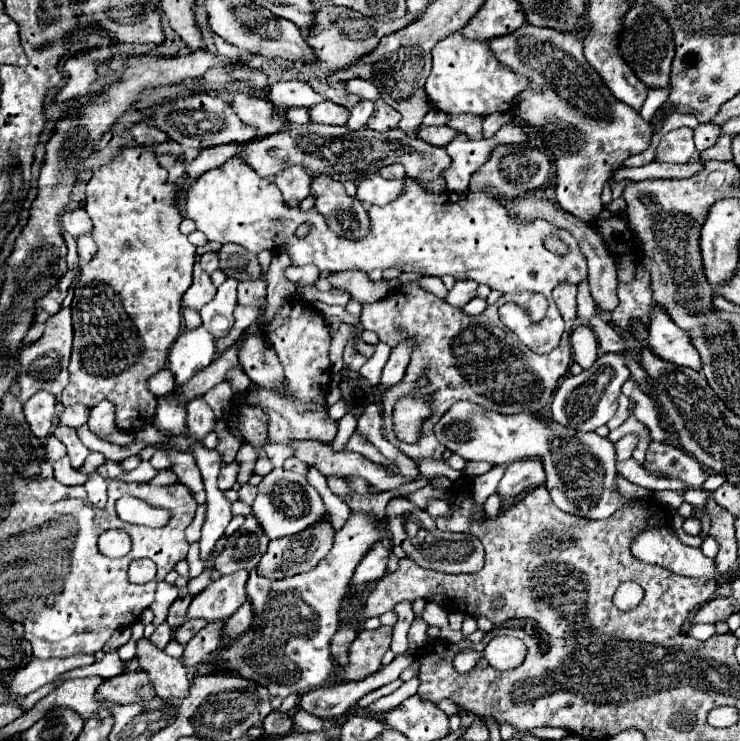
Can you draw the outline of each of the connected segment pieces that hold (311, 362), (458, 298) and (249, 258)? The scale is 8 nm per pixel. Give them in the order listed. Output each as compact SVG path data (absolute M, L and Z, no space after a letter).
M291 299L287 301L271 319L271 323L265 327L267 339L273 345L283 371L285 371L285 379L287 379L287 393L285 395L275 395L275 391L267 391L267 389L257 389L257 391L249 391L247 397L243 399L247 405L253 407L261 407L267 415L269 415L269 437L273 443L287 443L289 439L315 439L321 443L331 443L335 439L337 433L337 423L331 421L325 415L325 391L329 385L329 345L331 345L331 335L325 327L325 321L319 313L315 313L309 303L305 301L297 301Z
M469 279L457 281L455 287L449 291L449 295L447 295L445 301L451 303L453 307L463 307L465 303L469 303L475 297L476 289L477 283L475 281L469 281Z
M225 243L219 251L219 269L237 281L251 281L251 279L259 279L259 263L257 263L257 255L245 251L243 247L235 245L235 243Z

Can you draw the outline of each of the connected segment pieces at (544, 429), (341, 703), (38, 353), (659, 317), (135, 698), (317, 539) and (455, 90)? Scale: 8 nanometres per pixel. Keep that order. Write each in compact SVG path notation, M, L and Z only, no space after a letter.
M457 401L449 411L443 413L439 423L435 425L435 437L441 445L451 449L453 453L461 455L463 459L473 459L473 461L487 461L491 465L507 465L517 461L519 457L539 457L543 461L545 473L547 473L547 489L551 493L553 503L579 517L587 519L603 520L609 518L623 503L627 501L637 501L635 497L621 497L617 493L615 485L615 465L613 465L613 455L603 455L601 451L615 451L611 449L613 443L607 437L599 437L597 433L581 433L573 431L569 427L561 427L559 423L541 423L535 415L501 415L497 411L485 411L483 407L469 403L469 401Z
M411 653L397 655L387 667L383 667L375 675L369 675L367 679L351 681L351 683L337 683L331 687L327 687L327 685L317 687L315 693L305 693L301 697L299 706L317 717L341 717L351 707L355 707L363 695L399 679L401 671L407 669L411 665L411 661L413 661Z
M63 307L51 319L45 323L45 333L35 343L29 343L21 349L21 373L19 373L19 387L21 387L21 403L25 403L31 395L35 395L39 389L45 389L53 393L55 397L61 397L61 391L65 389L69 381L69 357L71 357L71 343L73 343L73 327L71 327L71 309Z
M659 305L649 315L649 347L659 353L659 357L673 357L677 365L687 365L691 369L701 369L701 357L689 343L687 331L671 323L667 311Z
M125 671L105 681L95 691L97 701L117 703L117 705L143 703L143 701L151 701L153 697L155 697L155 689L143 671Z
M323 519L323 523L315 523L315 527L307 527L307 531L301 531L299 535L287 535L283 539L275 539L269 543L267 553L261 557L257 565L257 573L269 579L283 579L297 573L307 573L319 563L319 559L327 555L327 551L331 551L333 537L335 537L335 529L331 521Z
M461 33L445 37L433 47L433 67L425 83L425 93L435 109L447 111L449 115L469 113L479 117L511 109L513 99L527 89L529 81L523 75L515 75L509 67L503 67L487 49L485 43L467 39Z

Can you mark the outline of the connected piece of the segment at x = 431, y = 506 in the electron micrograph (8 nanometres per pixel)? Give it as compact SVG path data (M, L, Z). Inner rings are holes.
M431 499L431 503L427 503L427 513L435 519L435 517L441 517L441 515L449 515L449 507L441 499Z

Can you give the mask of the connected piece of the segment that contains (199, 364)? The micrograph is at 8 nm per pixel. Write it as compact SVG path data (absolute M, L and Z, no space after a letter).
M203 329L183 331L169 351L169 369L175 377L175 391L215 357L215 339Z

